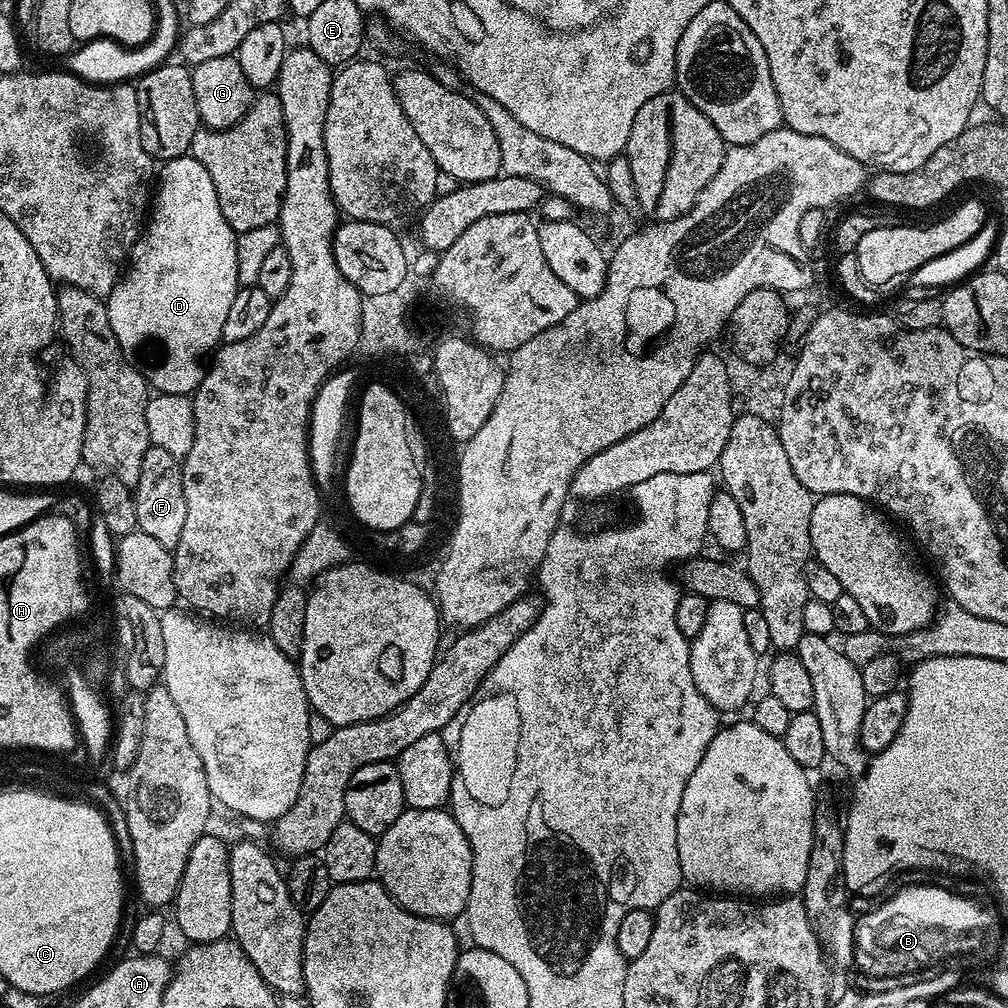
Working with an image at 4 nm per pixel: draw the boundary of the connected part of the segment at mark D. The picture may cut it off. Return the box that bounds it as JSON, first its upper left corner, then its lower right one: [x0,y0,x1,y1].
[106,154,241,398]

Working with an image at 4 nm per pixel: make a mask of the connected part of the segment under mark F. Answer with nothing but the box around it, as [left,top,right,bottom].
[134,446,186,550]

